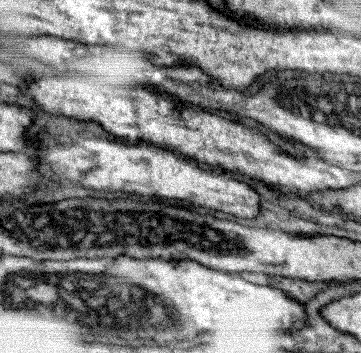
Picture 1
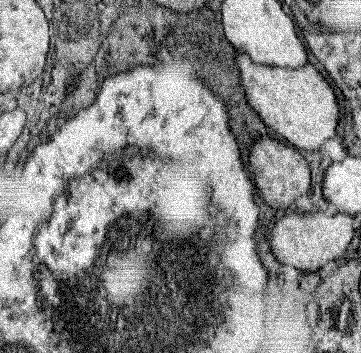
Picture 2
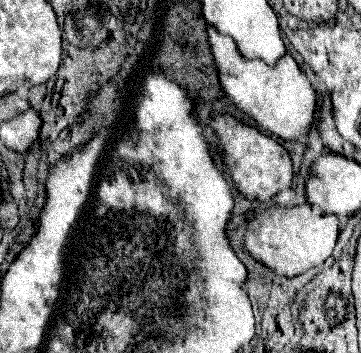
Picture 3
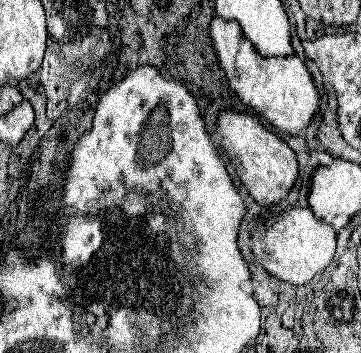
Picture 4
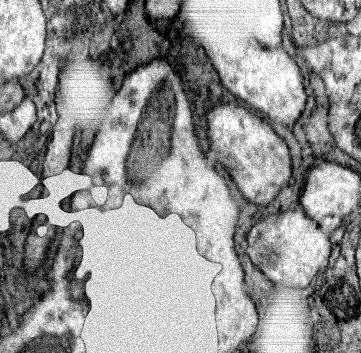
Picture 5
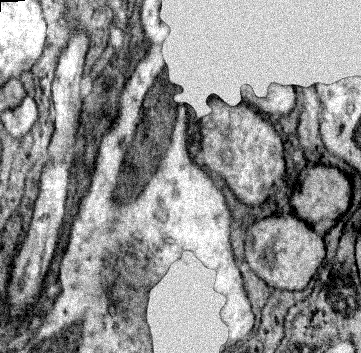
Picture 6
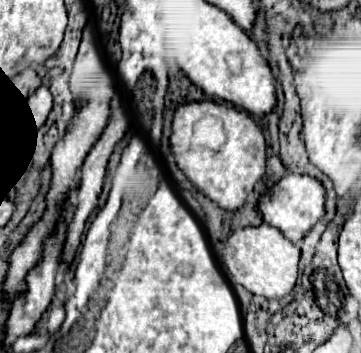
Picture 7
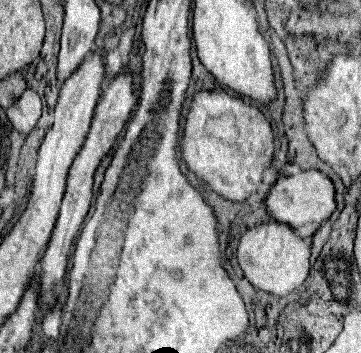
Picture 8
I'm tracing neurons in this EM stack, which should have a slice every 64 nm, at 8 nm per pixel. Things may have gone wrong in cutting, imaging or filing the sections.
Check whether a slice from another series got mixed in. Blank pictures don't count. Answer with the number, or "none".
1

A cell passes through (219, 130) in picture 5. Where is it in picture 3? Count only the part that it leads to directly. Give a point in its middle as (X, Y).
(261, 167)

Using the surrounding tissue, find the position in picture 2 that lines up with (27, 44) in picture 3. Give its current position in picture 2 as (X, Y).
(16, 41)

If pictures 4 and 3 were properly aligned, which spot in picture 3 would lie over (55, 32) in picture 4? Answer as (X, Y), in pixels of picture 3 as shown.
(70, 37)

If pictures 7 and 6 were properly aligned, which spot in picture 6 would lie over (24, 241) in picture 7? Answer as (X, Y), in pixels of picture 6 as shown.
(8, 247)

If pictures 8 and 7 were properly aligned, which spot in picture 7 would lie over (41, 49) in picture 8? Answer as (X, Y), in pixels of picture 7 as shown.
(61, 41)

